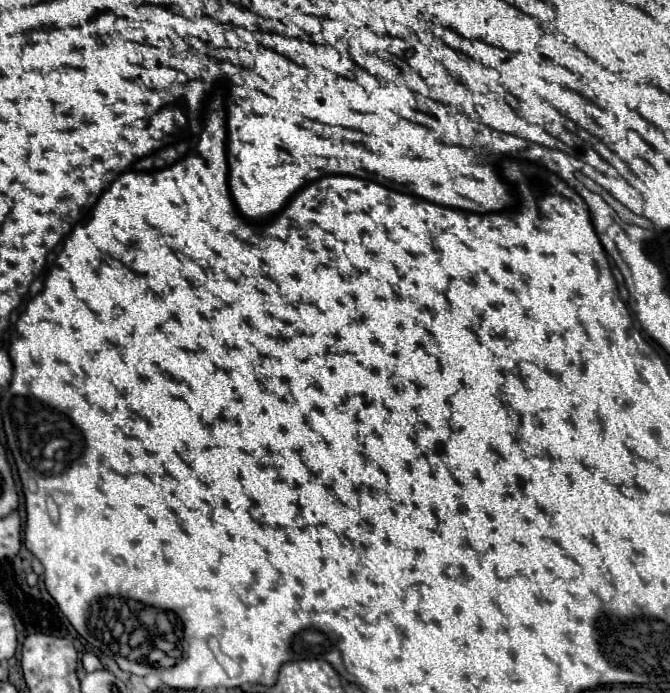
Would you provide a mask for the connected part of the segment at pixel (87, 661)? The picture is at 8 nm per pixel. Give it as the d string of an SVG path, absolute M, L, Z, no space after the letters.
M84 653L84 657L82 657L82 665L84 665L84 671L88 671L88 673L104 669L104 665L100 663L100 659L98 659L94 653Z

